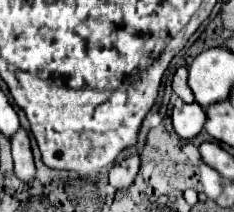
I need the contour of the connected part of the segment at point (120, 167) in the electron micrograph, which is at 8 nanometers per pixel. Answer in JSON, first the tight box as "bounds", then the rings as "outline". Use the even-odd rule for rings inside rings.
{"bounds":[110,156,140,190],"outline":[[[138,156],[124,158],[120,164],[112,166],[112,170],[110,170],[110,186],[116,188],[116,190],[128,188],[136,178],[138,168],[140,168],[140,158]]]}

